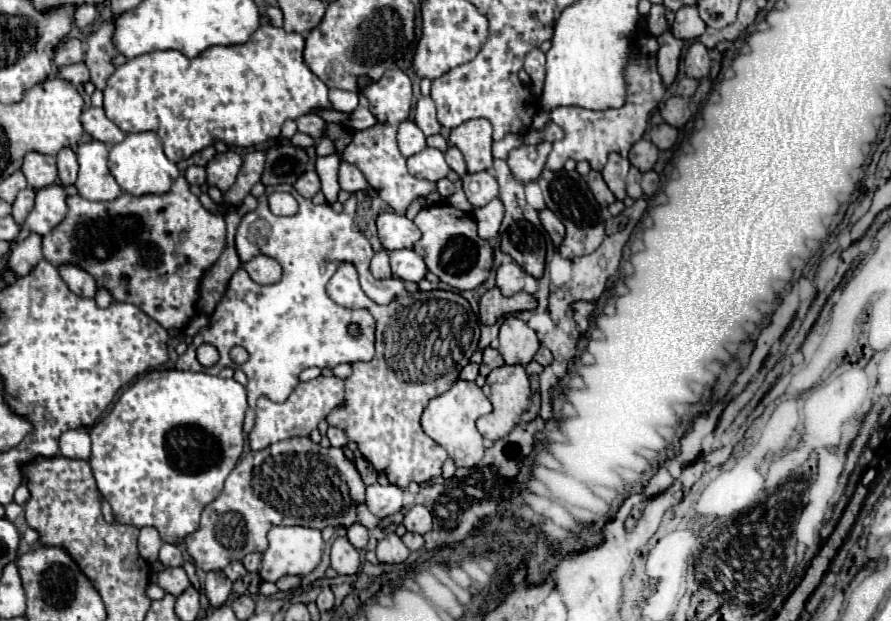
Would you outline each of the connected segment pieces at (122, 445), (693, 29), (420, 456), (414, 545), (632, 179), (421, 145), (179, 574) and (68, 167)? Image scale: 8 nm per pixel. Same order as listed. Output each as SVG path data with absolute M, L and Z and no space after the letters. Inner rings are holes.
M154 370L136 380L112 406L110 414L90 430L90 466L98 490L104 500L110 502L116 520L138 528L152 526L160 532L160 538L170 544L196 532L200 512L220 494L226 476L242 454L246 408L246 390L236 380L182 370Z
M682 6L682 8L676 12L674 24L672 24L672 32L674 32L676 38L694 40L694 38L698 38L700 34L704 34L704 30L706 30L706 24L704 24L702 18L698 16L696 6Z
M344 262L338 266L336 274L326 284L328 296L344 306L364 306L376 320L376 358L370 362L356 362L352 364L352 376L344 380L346 384L346 396L344 404L336 406L328 416L326 422L330 426L336 426L344 430L348 436L348 442L354 442L362 456L374 466L376 472L386 474L388 480L400 488L406 488L410 482L426 482L430 478L440 476L440 468L444 460L448 458L446 450L440 448L432 438L428 438L420 426L420 414L426 408L426 404L444 394L456 380L460 370L468 364L472 352L478 346L480 338L480 322L476 314L472 312L468 300L464 300L458 292L446 292L446 290L430 290L430 292L418 292L416 302L410 306L402 306L400 302L392 300L386 306L380 306L372 302L358 284L358 272L350 262ZM384 338L388 338L388 364L384 360Z
M406 532L406 534L402 536L402 542L404 542L406 548L410 548L410 550L420 550L420 548L424 546L424 538L422 538L420 534L414 534L414 532Z
M630 168L630 172L628 172L628 178L626 178L626 192L628 192L628 196L630 196L630 198L634 198L634 200L642 196L640 180L642 180L642 174L640 174L640 170L636 170L636 168Z
M404 120L398 126L398 148L406 158L426 148L426 136L412 120Z
M166 568L166 570L158 572L158 574L154 574L152 582L158 584L164 592L174 594L174 596L182 594L190 586L190 580L188 580L184 568Z
M64 148L56 154L56 164L58 164L58 176L62 186L70 186L76 182L76 172L78 172L78 160L76 152L72 148Z

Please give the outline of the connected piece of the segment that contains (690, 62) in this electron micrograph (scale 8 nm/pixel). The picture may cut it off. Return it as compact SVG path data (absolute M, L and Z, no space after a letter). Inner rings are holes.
M694 42L688 48L686 56L684 56L684 64L686 64L686 76L696 78L696 80L708 76L708 72L710 72L708 48L704 44L700 44L700 42Z

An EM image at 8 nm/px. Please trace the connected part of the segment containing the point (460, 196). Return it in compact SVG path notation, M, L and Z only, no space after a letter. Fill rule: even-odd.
M458 180L456 184L456 192L448 198L450 200L450 204L452 206L456 206L458 210L464 210L464 212L472 212L472 204L466 200L466 196L464 196L464 190L462 190L462 180Z

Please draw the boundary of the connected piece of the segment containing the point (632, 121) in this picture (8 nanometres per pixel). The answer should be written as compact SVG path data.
M640 26L632 36L632 58L624 68L624 76L628 78L628 98L622 108L594 112L576 106L560 106L550 112L550 118L564 130L564 138L552 144L552 152L548 156L546 168L560 170L566 160L572 158L576 162L586 160L594 170L602 170L610 152L628 156L630 146L642 138L652 108L658 106L658 102L666 92L666 86L662 84L662 78L656 70L656 52L658 52L656 36L648 34L648 30Z

